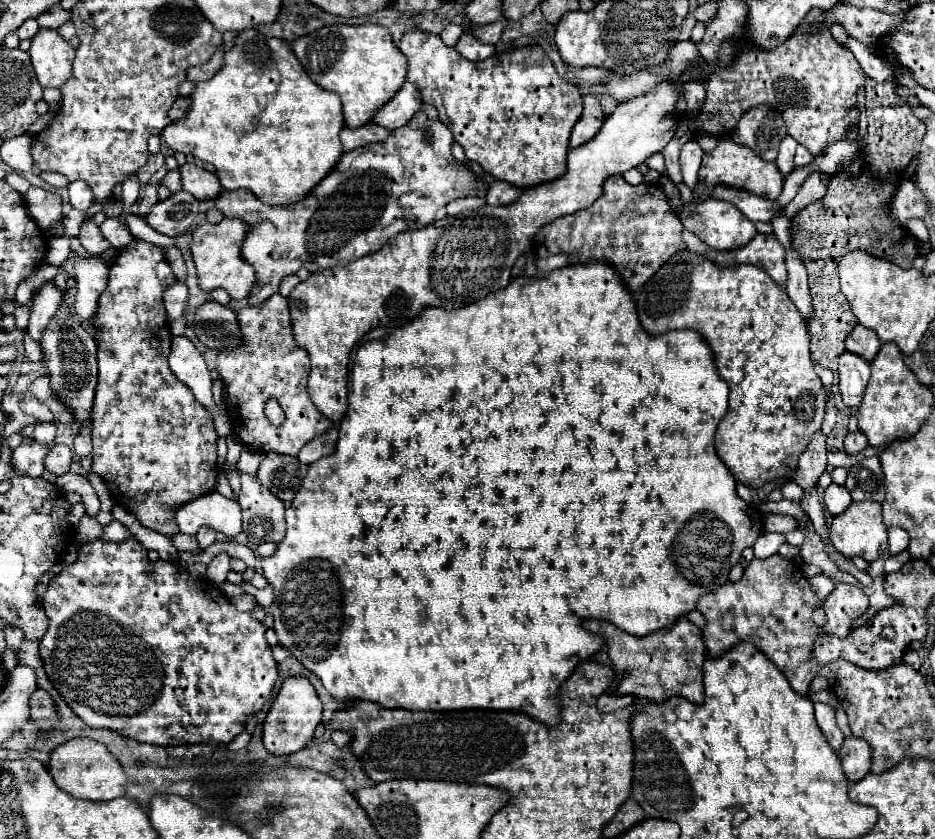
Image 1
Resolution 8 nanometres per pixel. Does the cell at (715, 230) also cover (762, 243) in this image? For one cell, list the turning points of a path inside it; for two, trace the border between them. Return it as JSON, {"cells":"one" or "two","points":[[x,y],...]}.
{"cells":"two","points":[[684,227],[687,228],[689,232],[693,232],[693,234],[696,234],[709,248],[715,250],[732,250],[746,246],[758,234]]}

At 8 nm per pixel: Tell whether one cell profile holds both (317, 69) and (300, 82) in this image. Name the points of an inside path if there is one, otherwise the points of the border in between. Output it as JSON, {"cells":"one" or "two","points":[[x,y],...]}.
{"cells":"two","points":[[292,43],[293,52],[299,59],[303,70],[309,75],[309,78],[321,88],[337,93],[340,96],[344,127]]}

